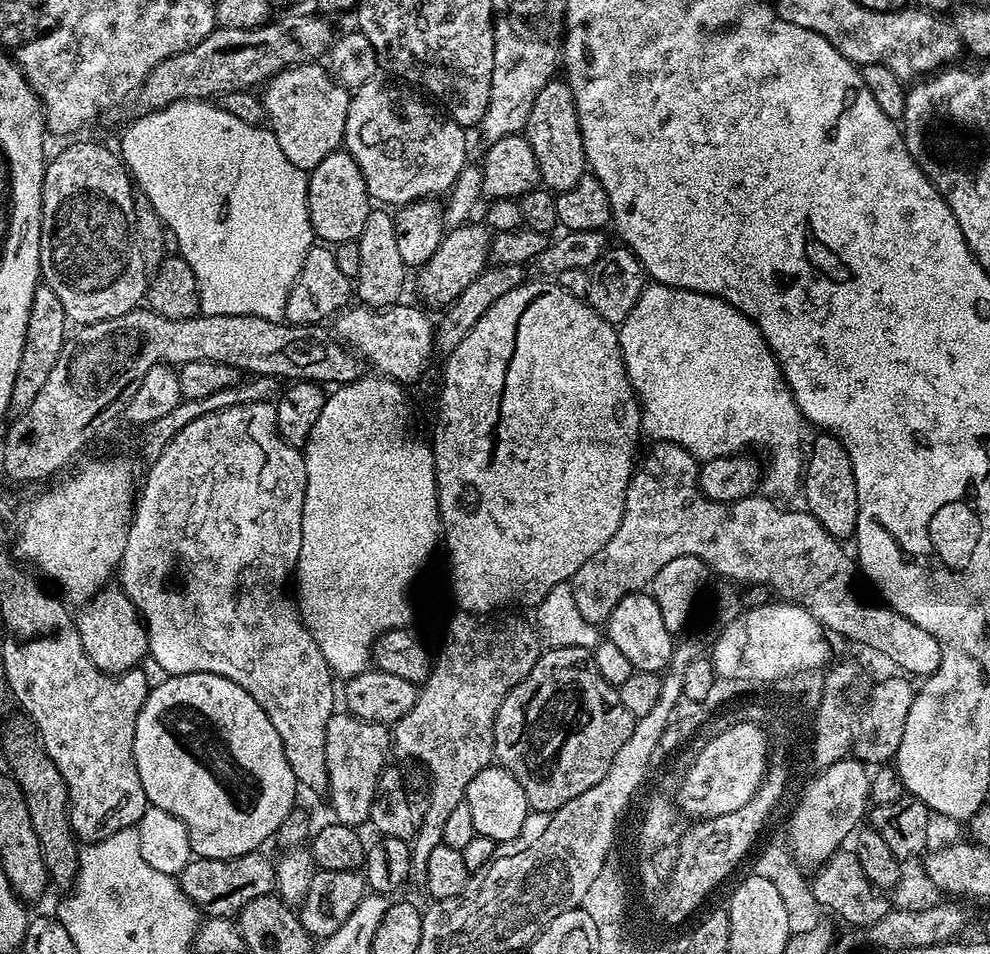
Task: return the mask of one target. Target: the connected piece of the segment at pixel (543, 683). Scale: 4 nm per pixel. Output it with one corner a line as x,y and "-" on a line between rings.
566,646
541,651
534,670
526,674
506,694
494,722
494,756
499,767
506,769
522,786
532,812
555,814
566,802
586,794
590,786
602,782
606,770
614,762
618,750
622,750
626,738
630,738
634,718
626,706
622,706
619,691
598,674
594,658
587,648

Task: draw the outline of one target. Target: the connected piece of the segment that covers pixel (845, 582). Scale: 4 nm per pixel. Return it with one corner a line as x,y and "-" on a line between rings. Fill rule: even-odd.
665,440
651,446
653,448
649,450
648,457
641,464
639,461
630,478
622,522
618,522
614,538
610,538
602,550
584,562
571,579
575,603
584,620
597,626
607,622
614,606
618,606
618,602
622,602
622,598
630,593
647,589
666,562
674,562
674,558
683,556
697,556
711,571
712,568
716,571
717,577
733,582
748,580
744,582
749,585
768,585
775,595
776,592
780,595
777,597
781,601
803,606
829,633
837,632
864,648
873,648
896,667
893,669
909,677
923,678
940,669
940,647
936,639
926,634
922,626
907,623
904,616
893,608
879,603
867,604
856,593
858,568
853,557
844,553
845,545
826,534
826,530
822,530
820,523
808,511
783,512
778,505
767,500
767,495
764,497
761,494
735,500
733,504
708,500
700,492
695,456
690,455
681,444
671,444

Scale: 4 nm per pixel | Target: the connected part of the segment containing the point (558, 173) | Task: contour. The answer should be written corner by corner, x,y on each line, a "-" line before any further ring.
553,78
542,86
542,90
538,90
538,98
534,98
534,106
530,106
522,135
530,142
530,150
534,150
540,183
548,191
559,194
570,190
570,186
574,186
574,182
586,174
588,159
584,153
574,94
567,79

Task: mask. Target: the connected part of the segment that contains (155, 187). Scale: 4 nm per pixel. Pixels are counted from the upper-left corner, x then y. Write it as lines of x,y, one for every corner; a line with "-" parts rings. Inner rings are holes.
180,100
176,104
166,106
157,112
141,115
139,118
141,120
134,121
125,130
118,152
135,185
142,191
143,196
150,198
154,210
160,215
160,221
164,223
164,226
175,231
180,247
179,255
184,257
190,270
194,270
194,278
198,282
201,313
206,316
238,314
239,316
257,316
267,320
283,321
292,283
302,270
302,262
306,254
314,247
314,233
308,213
308,176
305,169
294,166
294,162
290,162
286,154
282,154
282,146
267,127
242,122
242,118
234,118
234,114
222,110
212,102

